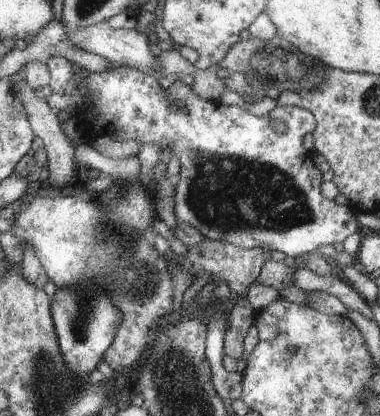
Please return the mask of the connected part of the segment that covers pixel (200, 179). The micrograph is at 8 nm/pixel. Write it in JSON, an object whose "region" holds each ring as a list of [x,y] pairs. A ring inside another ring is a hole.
{"region":[[[56,57],[50,58],[46,62],[49,71],[51,72],[51,82],[50,88],[53,92],[62,94],[73,94],[75,96],[81,96],[83,102],[87,100],[81,108],[78,110],[78,116],[76,121],[80,126],[85,126],[82,128],[83,131],[89,132],[91,136],[98,136],[94,140],[97,145],[105,140],[116,139],[118,141],[131,141],[135,140],[140,146],[146,143],[153,143],[161,149],[170,148],[170,152],[173,156],[176,156],[180,161],[180,171],[175,180],[176,191],[175,191],[175,212],[178,220],[187,222],[188,225],[194,226],[198,231],[200,231],[207,239],[219,240],[223,242],[234,243],[235,246],[245,248],[247,250],[253,248],[265,248],[265,250],[279,250],[283,254],[290,256],[291,258],[297,258],[297,256],[302,256],[303,254],[317,253],[321,246],[331,246],[331,244],[337,244],[337,242],[345,242],[352,234],[361,231],[361,226],[359,224],[358,212],[350,207],[349,204],[341,205],[339,202],[335,202],[334,199],[327,200],[323,194],[321,194],[321,184],[323,184],[323,172],[320,168],[317,168],[315,160],[313,160],[313,150],[307,150],[305,144],[303,144],[303,138],[313,132],[318,125],[318,119],[316,116],[307,109],[297,108],[297,107],[283,107],[276,106],[272,110],[272,116],[260,117],[259,115],[253,114],[250,110],[237,105],[224,105],[219,100],[207,100],[196,96],[191,90],[191,85],[184,84],[180,81],[175,81],[168,88],[163,87],[160,83],[160,79],[155,79],[152,75],[145,74],[142,70],[137,70],[131,67],[122,66],[120,63],[115,63],[115,70],[107,70],[107,72],[89,72],[87,74],[77,74],[77,68],[79,70],[85,70],[77,62],[72,62],[70,59],[60,60]],[[271,119],[279,120],[283,122],[287,127],[286,132],[279,134],[273,124],[271,124]]]}

